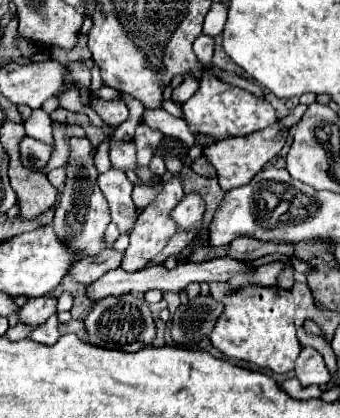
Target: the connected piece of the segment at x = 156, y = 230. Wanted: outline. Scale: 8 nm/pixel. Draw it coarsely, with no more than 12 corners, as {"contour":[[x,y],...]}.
{"contour":[[178,178],[162,184],[130,232],[122,268],[136,272],[176,234]]}

